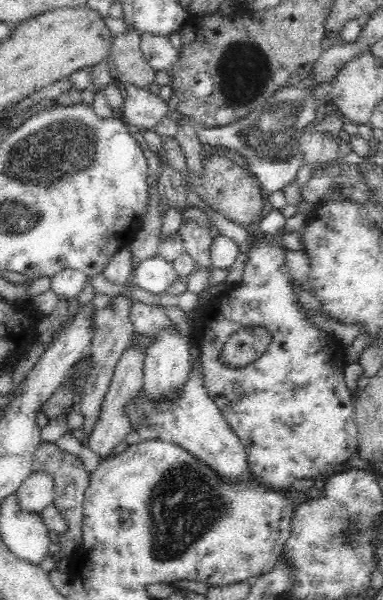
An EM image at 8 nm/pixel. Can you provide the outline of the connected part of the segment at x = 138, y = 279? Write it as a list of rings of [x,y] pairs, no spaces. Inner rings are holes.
[[[160,254],[144,259],[132,274],[131,283],[154,295],[168,295],[168,289],[182,281],[176,268]]]

